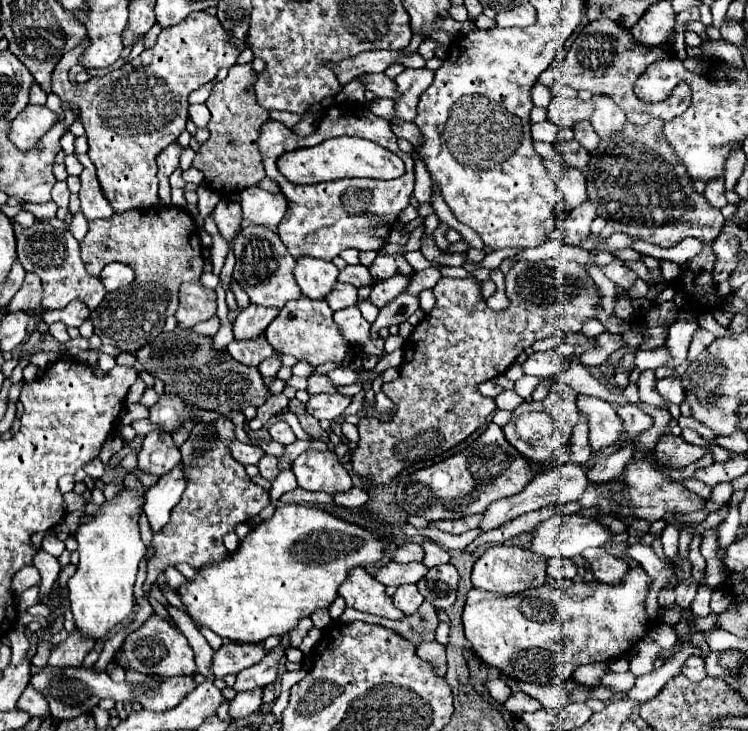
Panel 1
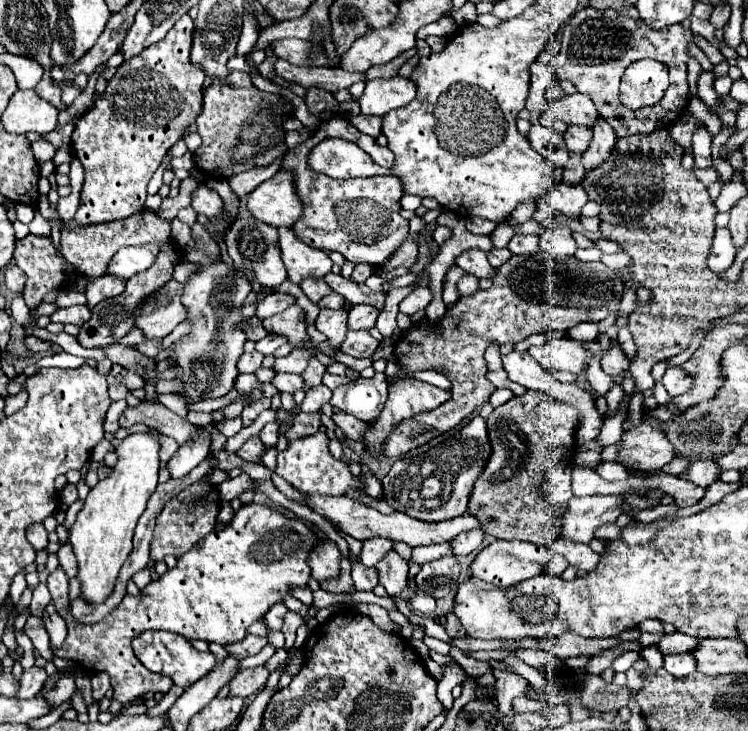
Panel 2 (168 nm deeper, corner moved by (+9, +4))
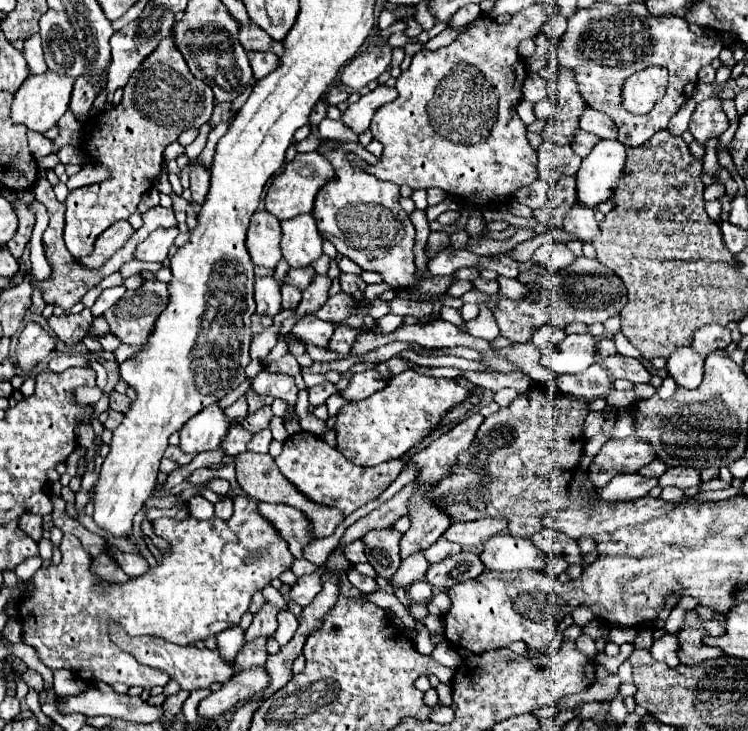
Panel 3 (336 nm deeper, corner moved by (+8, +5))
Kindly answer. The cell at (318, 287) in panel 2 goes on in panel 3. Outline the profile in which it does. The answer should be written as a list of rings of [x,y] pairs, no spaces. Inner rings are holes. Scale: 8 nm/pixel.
[[[310,265],[298,267],[298,269],[290,269],[290,271],[286,273],[286,277],[284,277],[284,283],[294,285],[294,287],[298,287],[298,289],[304,291],[306,285],[310,285],[310,281],[312,281],[314,275],[316,275],[316,273],[314,273],[314,269],[312,269]]]

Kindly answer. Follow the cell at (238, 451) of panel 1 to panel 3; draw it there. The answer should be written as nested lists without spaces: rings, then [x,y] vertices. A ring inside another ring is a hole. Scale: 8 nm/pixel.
[[[110,391],[110,409],[118,413],[126,413],[130,407],[130,399],[126,395],[120,395],[118,391]]]

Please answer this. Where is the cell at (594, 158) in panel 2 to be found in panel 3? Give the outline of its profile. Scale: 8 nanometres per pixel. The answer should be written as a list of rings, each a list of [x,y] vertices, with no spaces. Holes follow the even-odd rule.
[[[602,139],[576,173],[576,205],[596,209],[614,197],[618,179],[626,163],[626,147],[618,141]]]

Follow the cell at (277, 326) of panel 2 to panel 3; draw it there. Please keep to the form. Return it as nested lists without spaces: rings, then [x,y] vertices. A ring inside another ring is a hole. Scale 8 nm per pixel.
[[[273,276],[256,277],[254,283],[254,297],[256,297],[256,313],[274,317],[281,311],[280,297],[281,283],[276,282]]]

